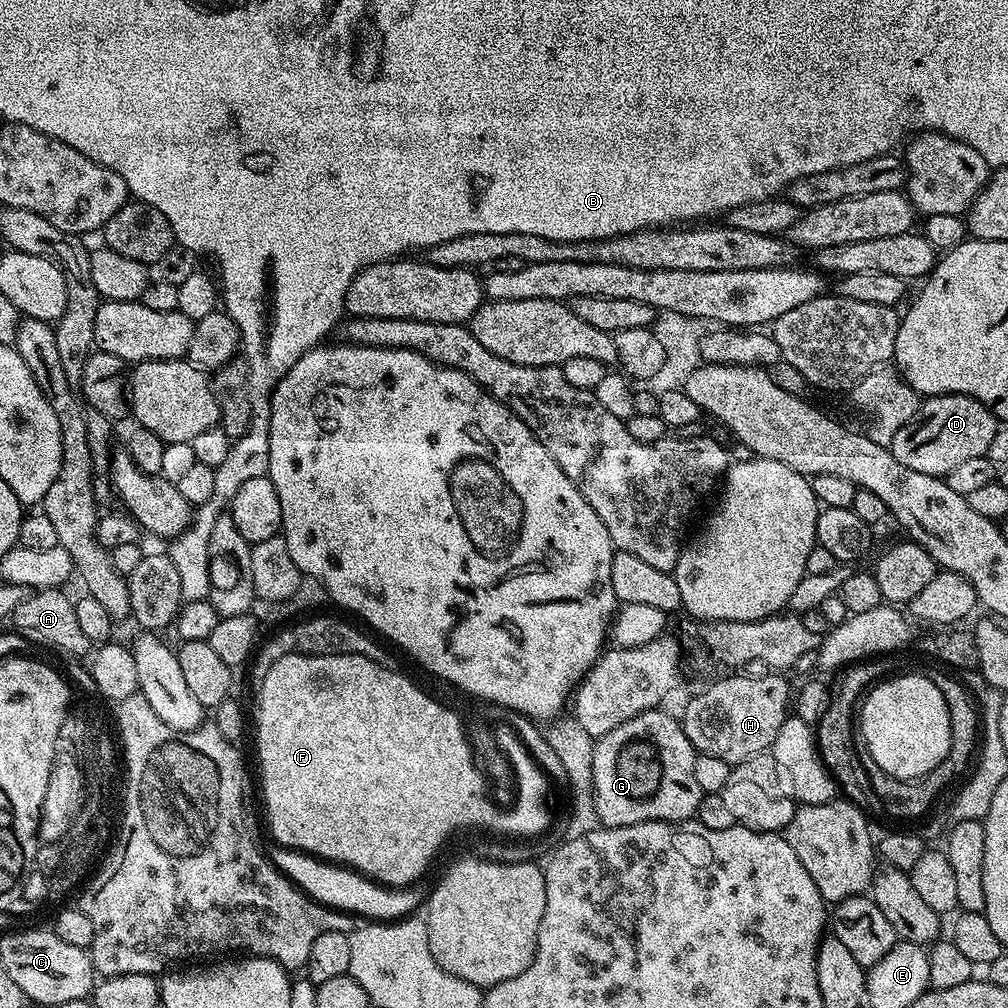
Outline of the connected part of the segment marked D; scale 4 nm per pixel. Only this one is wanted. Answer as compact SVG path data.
M966 394L929 396L921 403L914 418L894 434L890 447L902 466L910 466L910 470L918 470L918 474L946 478L961 462L987 456L997 427L992 410Z

